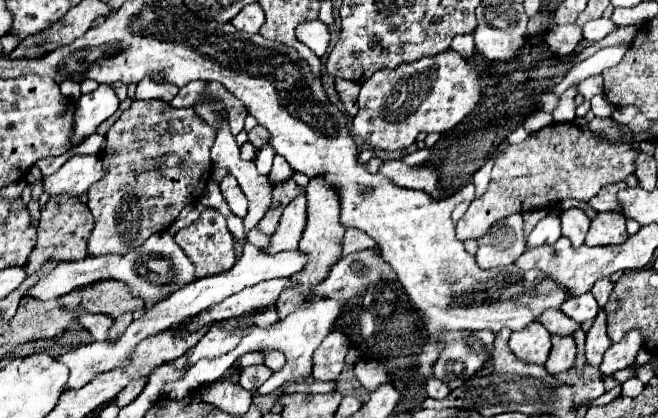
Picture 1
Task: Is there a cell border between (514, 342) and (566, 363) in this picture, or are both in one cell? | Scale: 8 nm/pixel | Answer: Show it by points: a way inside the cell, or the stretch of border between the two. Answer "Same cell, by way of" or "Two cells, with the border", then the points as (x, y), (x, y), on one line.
Two cells, with the border (544, 366), (544, 364), (547, 362), (547, 359), (549, 358), (550, 350), (552, 347), (550, 334)

